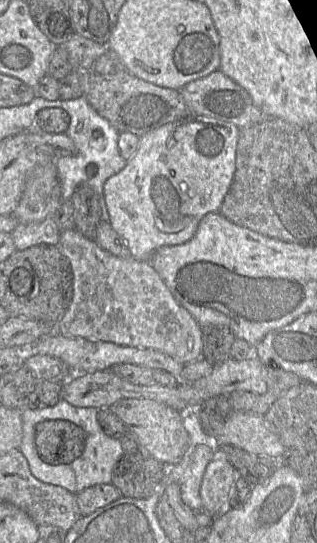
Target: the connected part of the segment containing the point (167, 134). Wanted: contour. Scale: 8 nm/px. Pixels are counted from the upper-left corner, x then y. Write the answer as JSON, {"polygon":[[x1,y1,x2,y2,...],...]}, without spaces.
{"polygon":[[191,114,185,118,165,124,140,137,136,153,127,160,125,167,111,176,104,184,104,196,109,214,109,224,125,240,132,258,139,261,149,261,157,249,163,246,181,245,192,239,201,219,211,212,219,212,227,194,236,170,236,147,240,136,240,128,233,123,212,117]]}

